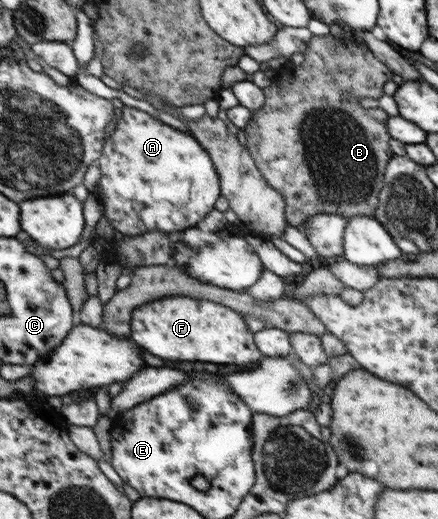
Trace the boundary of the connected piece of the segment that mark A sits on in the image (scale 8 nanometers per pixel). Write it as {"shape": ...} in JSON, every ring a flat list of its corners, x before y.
{"shape":[[130,106,121,108,121,118,105,141,97,165,101,170,97,194,100,203,106,207,104,215,111,221,117,234,127,237,144,235,153,230,177,236,185,229,197,227,198,222,214,210,216,200,222,195,217,169,209,153,193,135]]}

